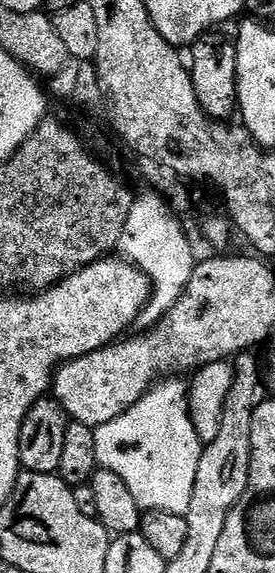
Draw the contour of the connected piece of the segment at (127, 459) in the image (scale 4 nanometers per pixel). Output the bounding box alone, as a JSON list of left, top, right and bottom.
[94,380,204,515]

